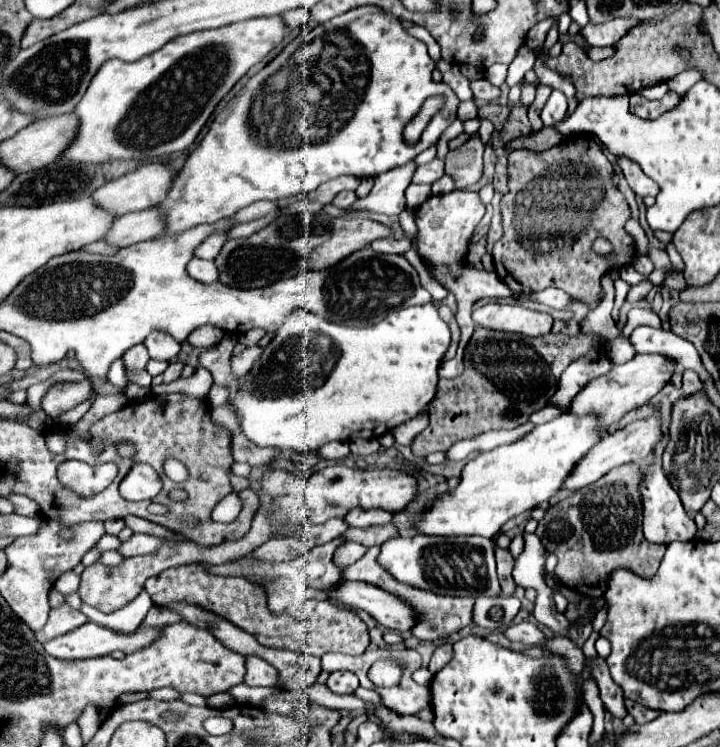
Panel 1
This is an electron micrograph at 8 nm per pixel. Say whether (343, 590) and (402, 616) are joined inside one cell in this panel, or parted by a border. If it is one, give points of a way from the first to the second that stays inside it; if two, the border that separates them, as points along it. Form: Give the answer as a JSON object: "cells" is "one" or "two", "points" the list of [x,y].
{"cells":"one","points":[[372,605]]}

